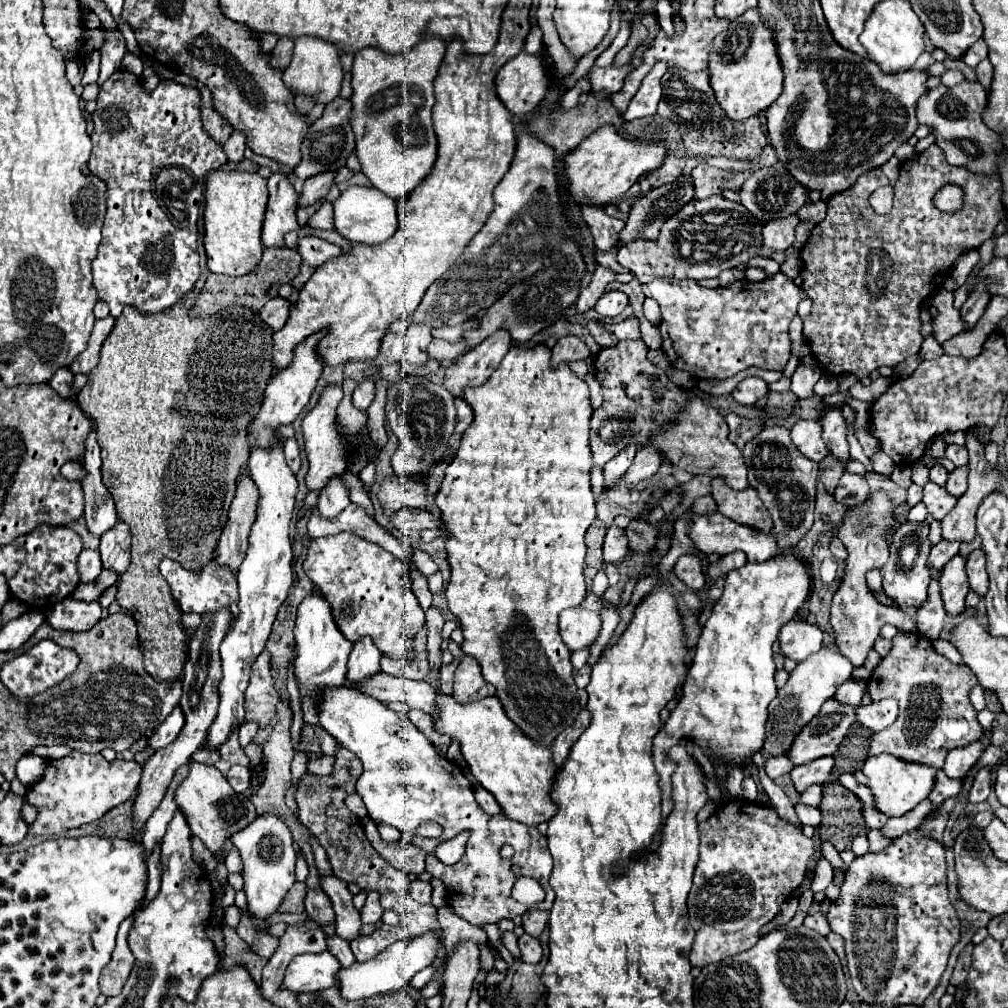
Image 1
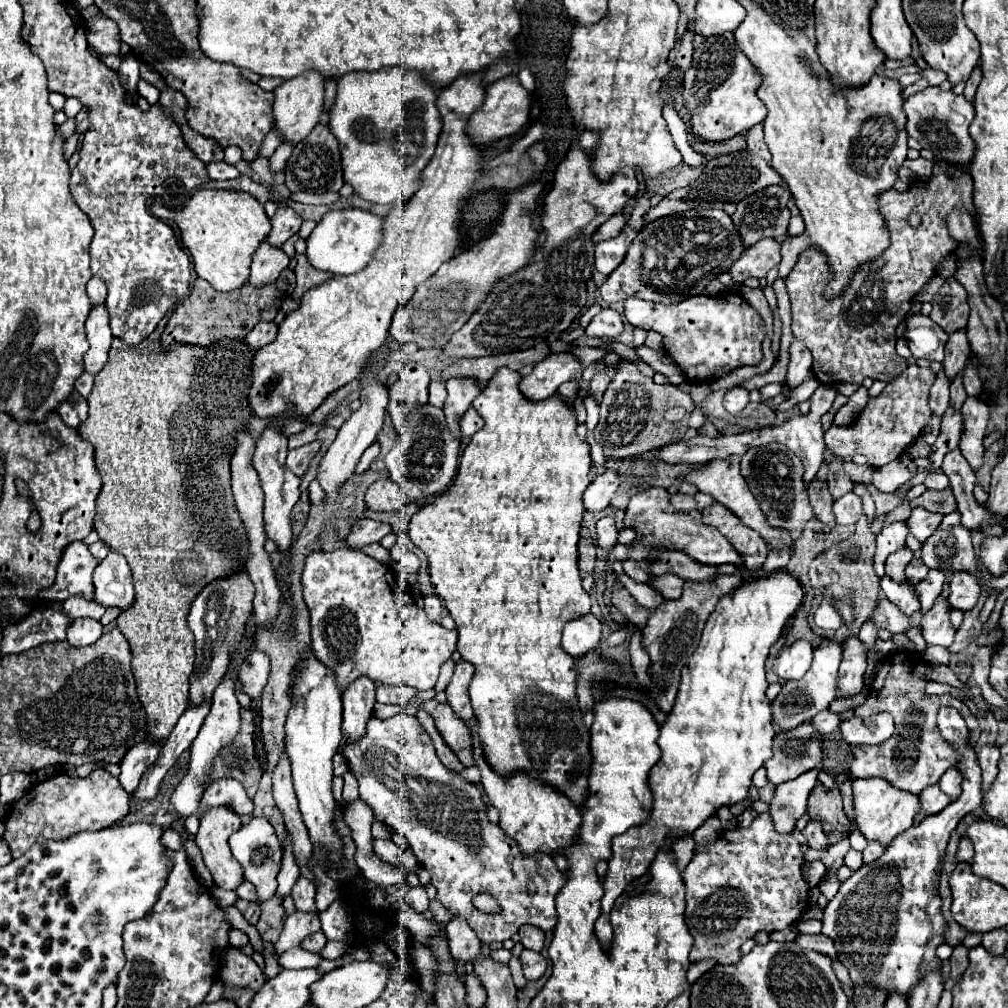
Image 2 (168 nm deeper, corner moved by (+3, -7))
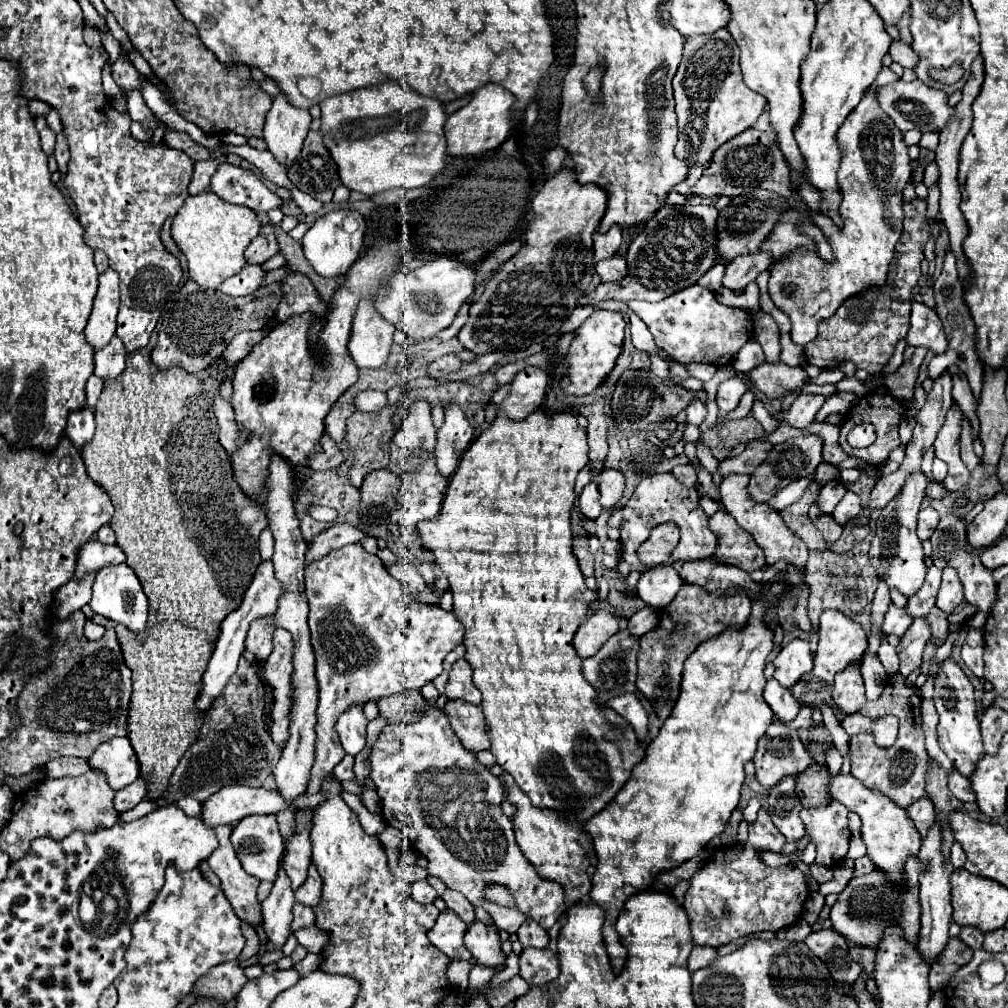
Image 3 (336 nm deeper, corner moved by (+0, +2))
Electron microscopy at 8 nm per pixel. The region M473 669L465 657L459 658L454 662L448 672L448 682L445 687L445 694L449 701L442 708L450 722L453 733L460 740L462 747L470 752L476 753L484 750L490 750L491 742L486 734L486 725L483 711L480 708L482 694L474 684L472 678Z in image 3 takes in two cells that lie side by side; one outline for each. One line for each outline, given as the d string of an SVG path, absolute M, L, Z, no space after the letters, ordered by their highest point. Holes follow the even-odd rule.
M465 657L454 662L448 672L445 694L449 700L464 700L470 704L480 705L482 694L474 684L473 669Z
M460 699L449 700L442 710L462 747L473 753L490 750L491 742L486 734L485 718L480 705Z

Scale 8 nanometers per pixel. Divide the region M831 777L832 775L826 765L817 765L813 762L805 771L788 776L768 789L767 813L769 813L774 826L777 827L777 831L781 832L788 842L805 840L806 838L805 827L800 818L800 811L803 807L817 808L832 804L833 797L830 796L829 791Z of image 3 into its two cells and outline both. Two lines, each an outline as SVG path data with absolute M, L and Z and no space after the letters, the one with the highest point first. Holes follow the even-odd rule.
M813 762L805 771L796 776L798 778L796 791L804 808L817 808L832 804L833 797L830 796L829 791L832 775L826 765L817 765Z
M796 775L788 776L768 789L767 813L777 831L781 832L788 842L806 838L805 827L800 818L800 811L804 806L798 799L797 780Z

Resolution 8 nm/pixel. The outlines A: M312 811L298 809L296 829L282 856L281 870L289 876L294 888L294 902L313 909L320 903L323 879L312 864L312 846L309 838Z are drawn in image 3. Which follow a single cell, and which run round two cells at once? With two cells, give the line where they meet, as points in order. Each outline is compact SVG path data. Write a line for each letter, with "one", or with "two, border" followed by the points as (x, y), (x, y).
A: two, border (311, 862), (307, 870), (307, 877), (294, 890)

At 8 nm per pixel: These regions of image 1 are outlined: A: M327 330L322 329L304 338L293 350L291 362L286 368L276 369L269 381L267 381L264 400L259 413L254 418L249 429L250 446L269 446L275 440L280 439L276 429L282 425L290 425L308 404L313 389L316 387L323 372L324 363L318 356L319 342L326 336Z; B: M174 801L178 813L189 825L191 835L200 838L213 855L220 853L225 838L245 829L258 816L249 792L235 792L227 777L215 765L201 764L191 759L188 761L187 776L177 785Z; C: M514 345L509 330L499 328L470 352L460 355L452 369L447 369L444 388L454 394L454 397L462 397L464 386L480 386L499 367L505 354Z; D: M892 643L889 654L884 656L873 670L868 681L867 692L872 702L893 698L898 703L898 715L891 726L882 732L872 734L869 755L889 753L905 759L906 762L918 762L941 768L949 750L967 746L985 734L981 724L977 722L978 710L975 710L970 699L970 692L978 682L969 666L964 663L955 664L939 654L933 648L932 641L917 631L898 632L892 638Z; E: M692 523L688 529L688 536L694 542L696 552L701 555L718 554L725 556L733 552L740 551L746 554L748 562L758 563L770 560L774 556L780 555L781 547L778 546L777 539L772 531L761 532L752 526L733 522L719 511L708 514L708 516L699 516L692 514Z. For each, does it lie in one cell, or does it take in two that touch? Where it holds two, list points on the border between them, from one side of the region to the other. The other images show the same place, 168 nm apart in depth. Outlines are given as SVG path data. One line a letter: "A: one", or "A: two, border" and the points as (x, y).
A: one
B: one
C: one
D: one
E: one

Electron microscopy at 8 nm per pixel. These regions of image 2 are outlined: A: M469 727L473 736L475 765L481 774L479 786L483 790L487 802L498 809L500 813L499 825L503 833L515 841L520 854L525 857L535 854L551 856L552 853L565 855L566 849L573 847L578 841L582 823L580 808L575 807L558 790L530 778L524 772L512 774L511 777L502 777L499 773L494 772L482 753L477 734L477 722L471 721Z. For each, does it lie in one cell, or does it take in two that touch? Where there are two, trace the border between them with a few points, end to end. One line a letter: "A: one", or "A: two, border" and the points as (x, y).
A: one

